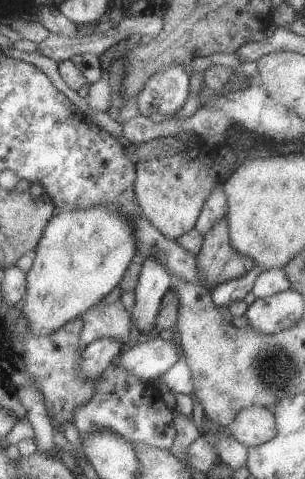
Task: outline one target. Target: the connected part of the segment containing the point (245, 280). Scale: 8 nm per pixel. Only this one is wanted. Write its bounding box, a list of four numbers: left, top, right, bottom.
[211,265,265,307]

